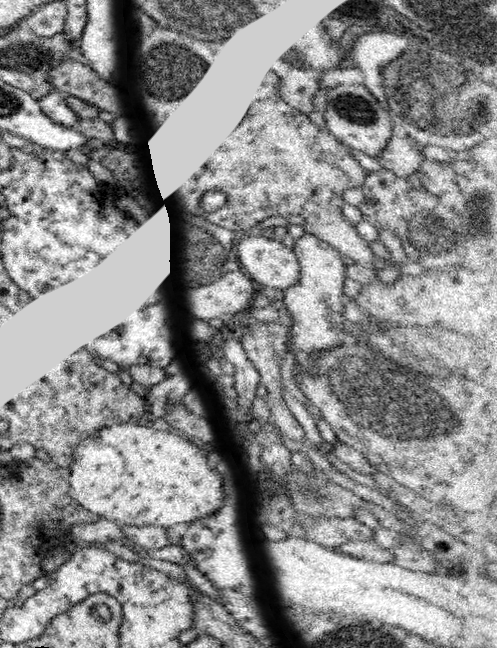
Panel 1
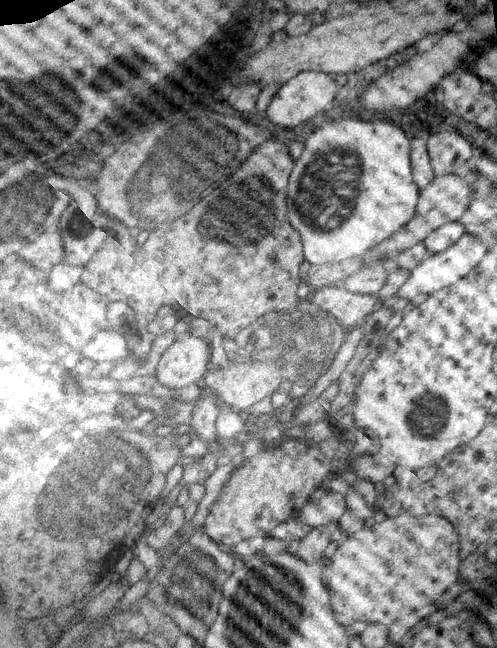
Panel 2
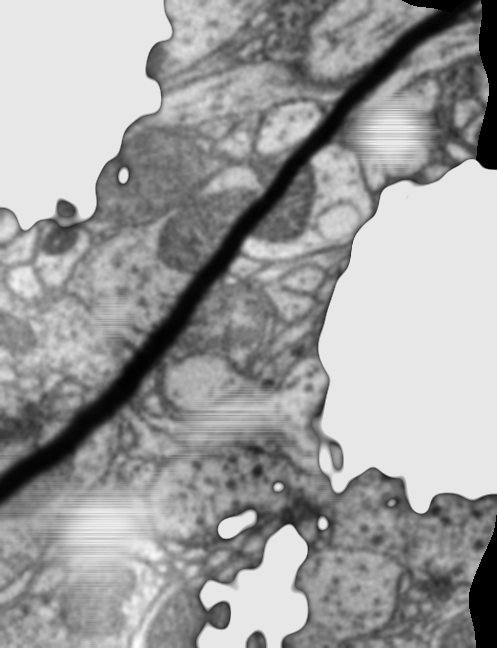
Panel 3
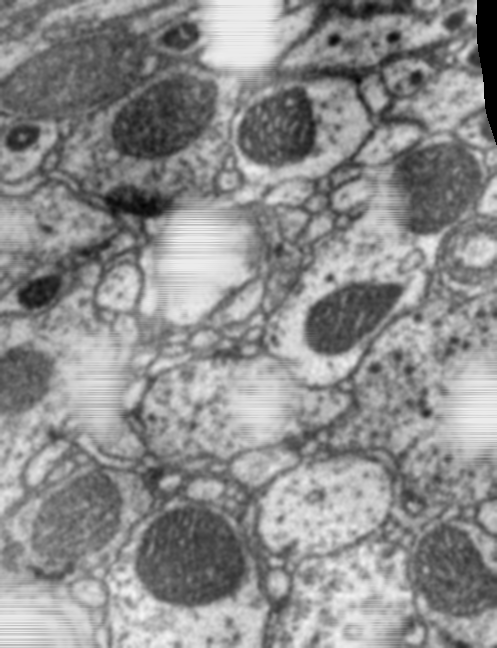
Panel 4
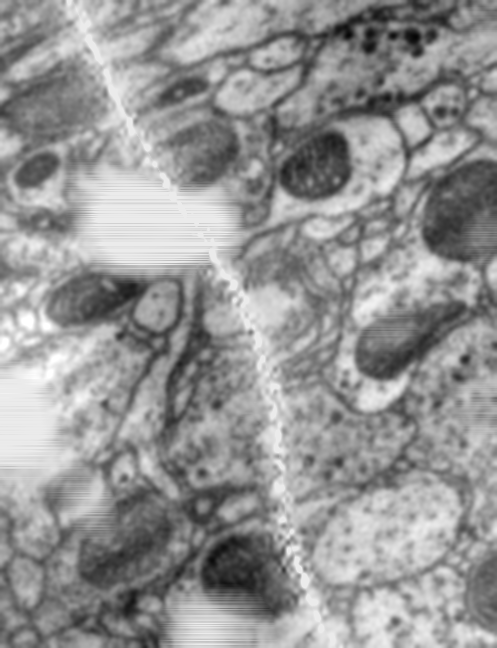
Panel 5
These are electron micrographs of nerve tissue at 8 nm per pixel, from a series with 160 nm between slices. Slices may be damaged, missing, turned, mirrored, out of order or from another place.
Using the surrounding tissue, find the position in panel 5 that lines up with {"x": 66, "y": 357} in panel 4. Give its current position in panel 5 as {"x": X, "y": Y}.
{"x": 106, "y": 376}

